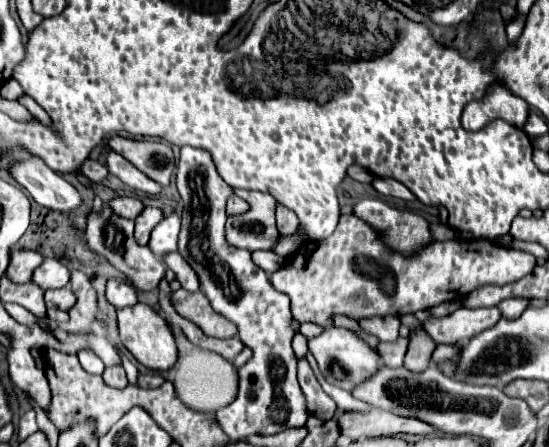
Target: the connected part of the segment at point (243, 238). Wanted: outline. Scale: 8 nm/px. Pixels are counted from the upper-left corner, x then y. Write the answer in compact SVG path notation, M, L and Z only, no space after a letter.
M251 192L251 194L255 194L255 198L253 198L253 202L249 200L249 210L245 214L227 218L225 236L227 236L229 244L233 244L237 248L245 248L249 252L273 250L273 246L279 242L279 232L275 226L275 198L269 194L263 194L263 192Z

